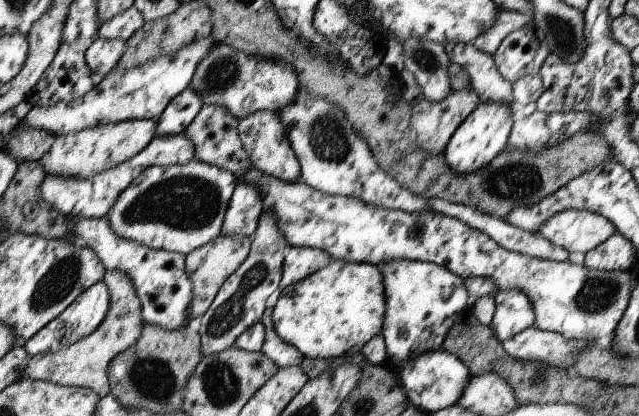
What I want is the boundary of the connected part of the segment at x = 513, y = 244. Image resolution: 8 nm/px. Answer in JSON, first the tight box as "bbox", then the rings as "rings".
{"bbox":[427,198,568,261],"rings":[[[429,198],[427,199],[427,202],[429,202],[429,208],[432,211],[461,220],[463,224],[467,224],[467,226],[471,226],[471,228],[475,228],[475,230],[483,232],[483,234],[487,234],[487,236],[489,236],[491,240],[497,242],[499,246],[503,246],[503,248],[512,251],[513,253],[518,253],[530,257],[531,259],[537,258],[541,261],[568,261],[567,250],[564,250],[563,246],[555,246],[553,242],[549,242],[547,238],[543,238],[539,232],[532,233],[527,232],[526,230],[521,230],[521,228],[517,228],[517,226],[513,226],[512,224],[509,224],[509,222],[505,222],[502,218],[485,214],[483,211],[480,211],[474,206],[465,206],[459,202],[447,202],[446,200],[443,200],[443,198]]]}

